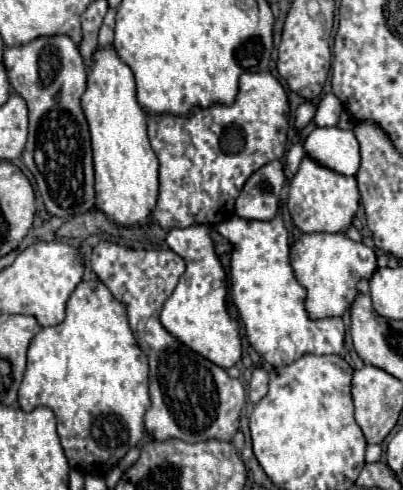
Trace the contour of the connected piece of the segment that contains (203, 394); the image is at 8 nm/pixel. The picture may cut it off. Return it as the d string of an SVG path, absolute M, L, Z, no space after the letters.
M99 242L93 248L91 268L127 308L135 340L149 356L151 408L145 412L145 430L151 438L157 442L177 438L187 444L207 440L231 442L239 432L239 412L245 406L241 380L229 378L223 368L183 346L159 322L163 302L185 274L185 260L171 250L127 250L111 242Z

